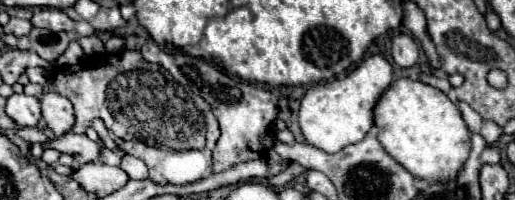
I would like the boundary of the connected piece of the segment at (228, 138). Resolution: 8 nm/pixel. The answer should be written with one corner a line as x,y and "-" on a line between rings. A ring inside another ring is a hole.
148,40
140,48
140,52
142,52
144,60
156,62
162,68
166,68
174,76
176,82
180,82
184,88
192,90
194,94
202,96
212,106
212,112
214,112
216,120
220,122
220,132
222,132
216,142
216,148
212,152
212,160
214,160
212,170
214,172
224,172
238,162
248,162
248,160
266,156
262,138
270,132
270,126
278,114
278,106
276,106
278,98
270,90
248,84
244,80
234,80
232,76
226,76
222,70
218,70
216,66
208,64
202,58
194,58
184,52
168,54
162,48
158,48
158,44
154,40

